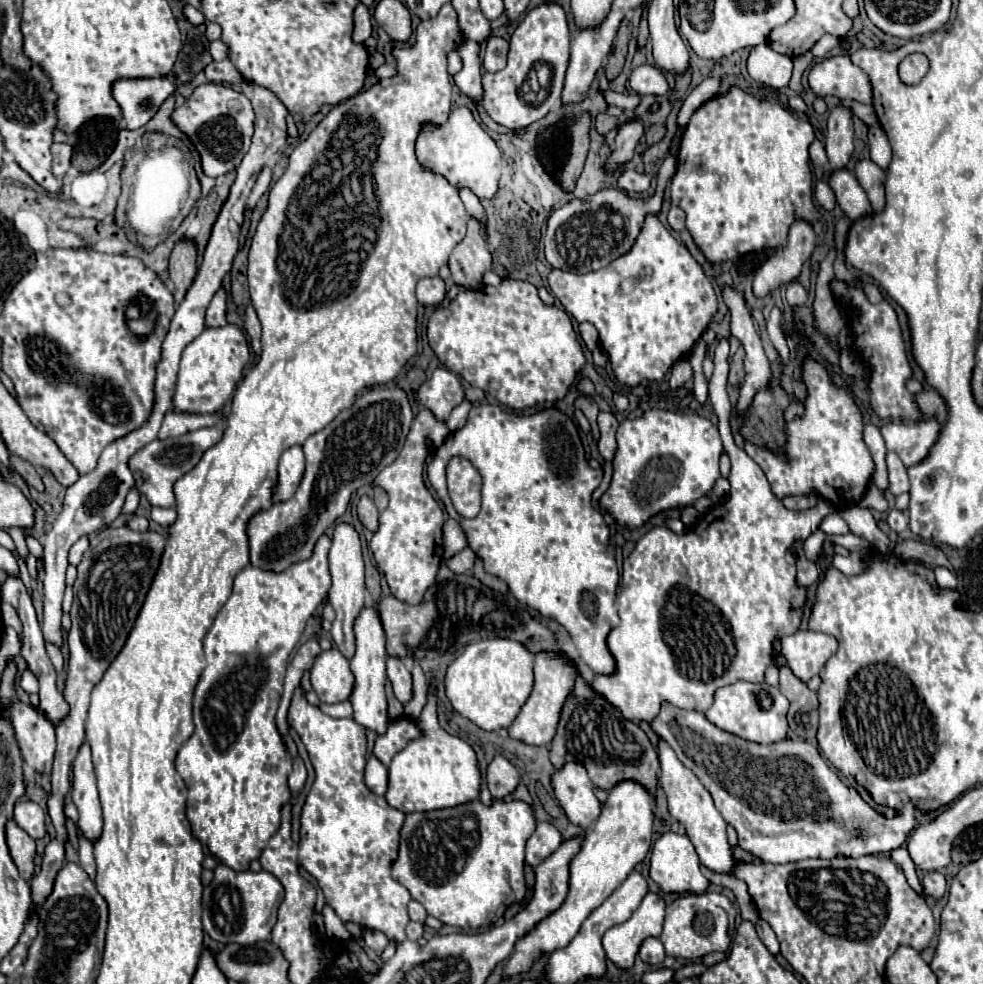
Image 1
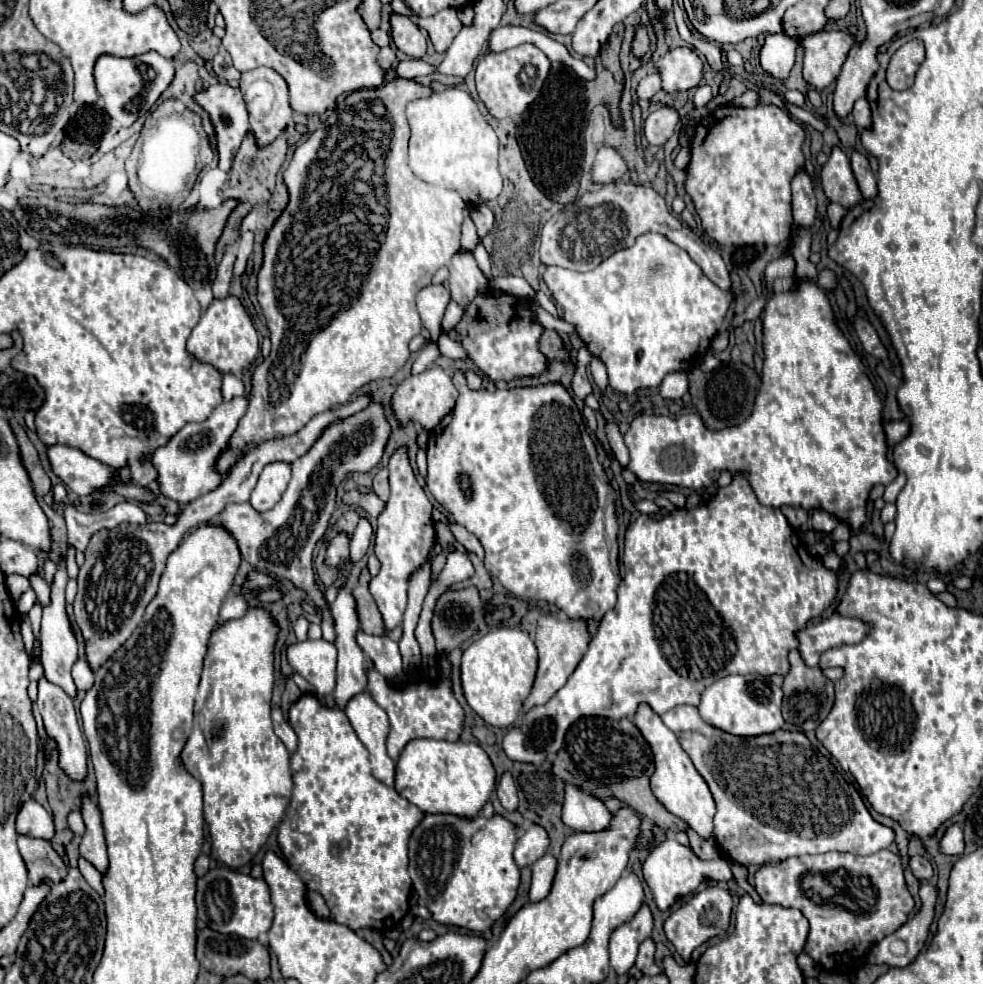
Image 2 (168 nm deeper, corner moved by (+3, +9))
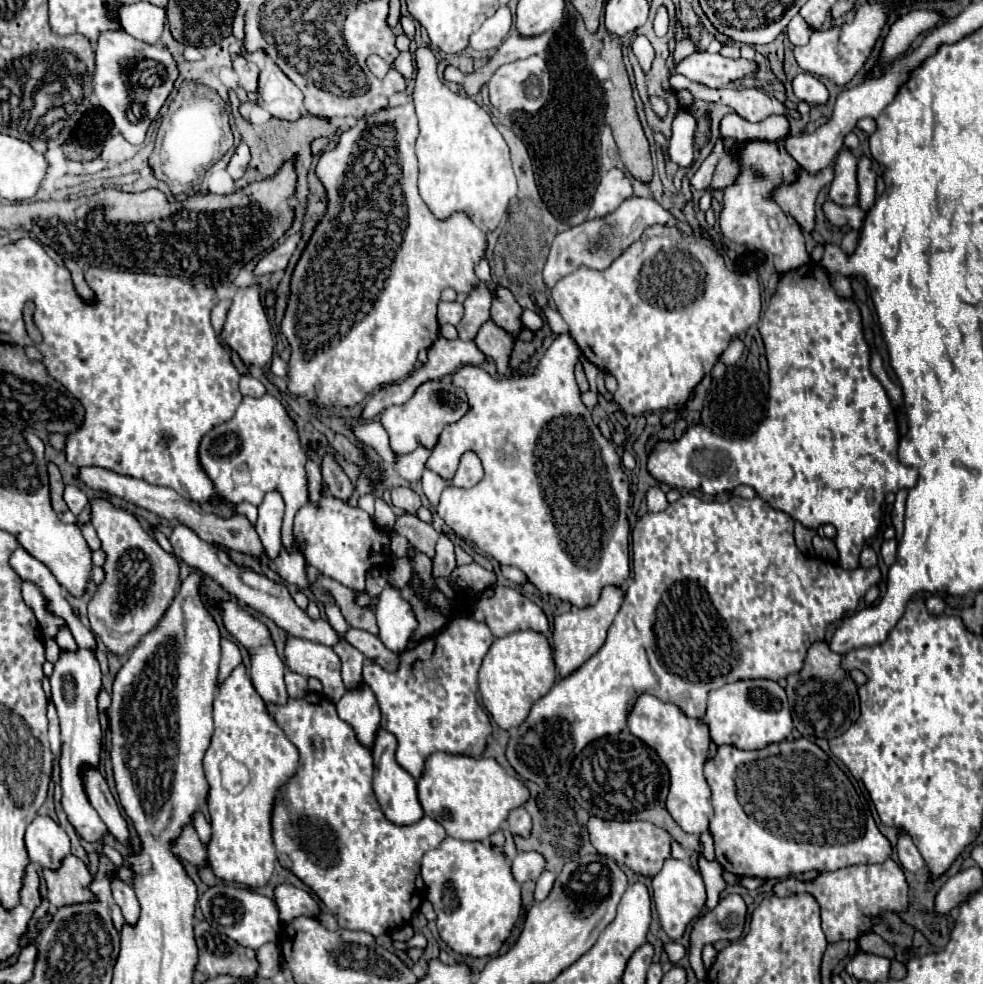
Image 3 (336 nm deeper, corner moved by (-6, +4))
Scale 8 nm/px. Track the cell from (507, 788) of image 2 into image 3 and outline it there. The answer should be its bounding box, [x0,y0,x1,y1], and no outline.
[507,808,533,838]

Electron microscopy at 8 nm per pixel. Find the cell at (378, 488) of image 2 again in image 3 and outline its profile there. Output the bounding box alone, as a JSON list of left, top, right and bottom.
[391,486,421,512]

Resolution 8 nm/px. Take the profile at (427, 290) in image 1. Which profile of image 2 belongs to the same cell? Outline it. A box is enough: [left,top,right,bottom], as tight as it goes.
[416,285,450,341]

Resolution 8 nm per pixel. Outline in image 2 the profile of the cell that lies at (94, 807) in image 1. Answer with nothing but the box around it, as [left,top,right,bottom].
[80,793,108,871]

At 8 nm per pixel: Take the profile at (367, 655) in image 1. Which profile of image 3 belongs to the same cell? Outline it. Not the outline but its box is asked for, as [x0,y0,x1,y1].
[373,730,425,826]

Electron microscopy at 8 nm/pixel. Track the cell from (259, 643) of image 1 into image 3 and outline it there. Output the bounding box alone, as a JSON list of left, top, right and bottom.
[203,664,299,888]

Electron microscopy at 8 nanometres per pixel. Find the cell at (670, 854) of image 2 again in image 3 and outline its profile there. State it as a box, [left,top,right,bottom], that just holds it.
[653,858,705,940]

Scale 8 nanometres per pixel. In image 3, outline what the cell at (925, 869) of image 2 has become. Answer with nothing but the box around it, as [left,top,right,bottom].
[897,832,925,872]

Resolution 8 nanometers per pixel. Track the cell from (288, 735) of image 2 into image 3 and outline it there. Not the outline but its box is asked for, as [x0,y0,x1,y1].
[217,600,289,704]

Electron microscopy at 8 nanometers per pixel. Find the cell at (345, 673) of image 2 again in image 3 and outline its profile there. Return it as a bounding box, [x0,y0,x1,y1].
[337,686,381,748]

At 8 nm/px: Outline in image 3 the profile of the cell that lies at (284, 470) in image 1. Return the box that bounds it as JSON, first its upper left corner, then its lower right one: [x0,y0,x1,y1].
[255,492,283,558]

